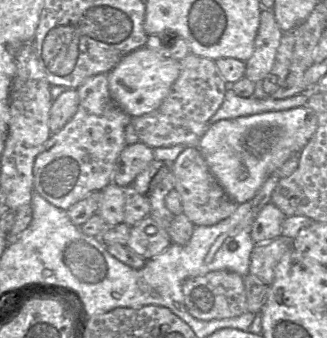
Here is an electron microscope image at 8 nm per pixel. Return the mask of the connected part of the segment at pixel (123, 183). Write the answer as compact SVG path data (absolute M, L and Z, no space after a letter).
M137 142L126 145L117 159L113 183L121 188L130 186L154 159L153 149L146 144Z

